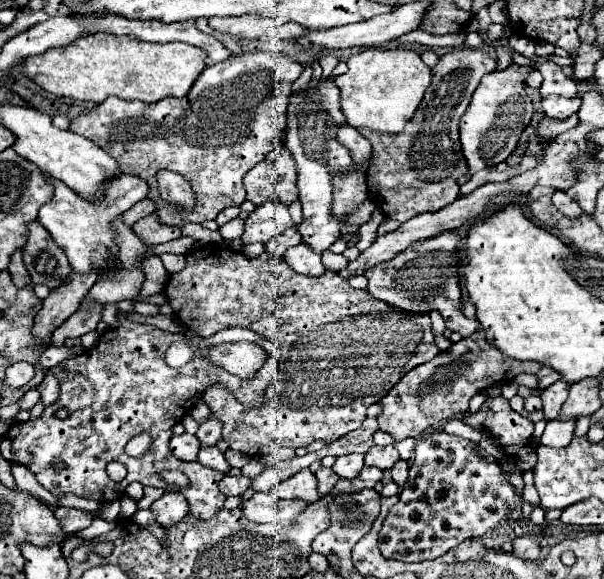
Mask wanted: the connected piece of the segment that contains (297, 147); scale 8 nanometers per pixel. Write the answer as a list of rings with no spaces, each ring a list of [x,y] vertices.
[[[333,79],[319,81],[319,85],[313,91],[291,95],[287,109],[285,145],[293,153],[299,171],[297,187],[303,205],[303,221],[297,227],[297,231],[301,235],[301,243],[311,247],[319,255],[341,237],[341,225],[331,211],[331,179],[337,175],[339,169],[353,165],[349,151],[337,141],[337,129],[341,125],[345,125],[345,115],[339,105],[339,89],[335,87]]]

